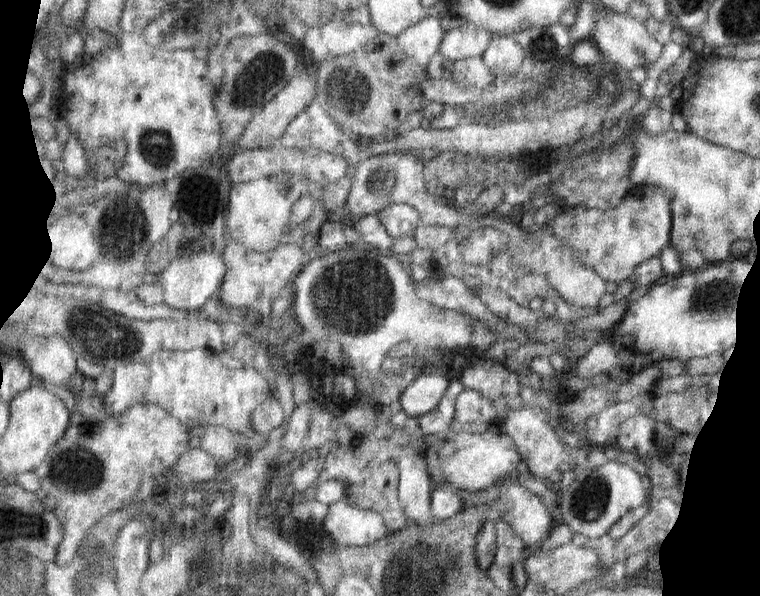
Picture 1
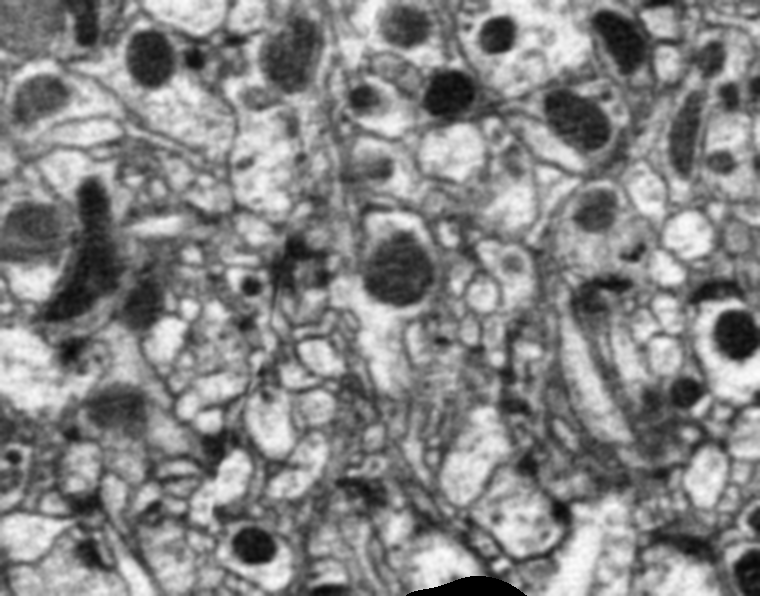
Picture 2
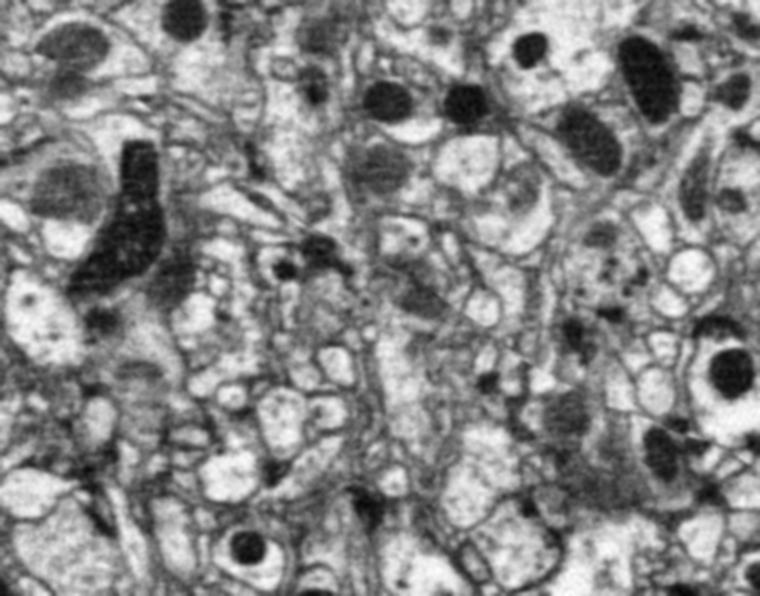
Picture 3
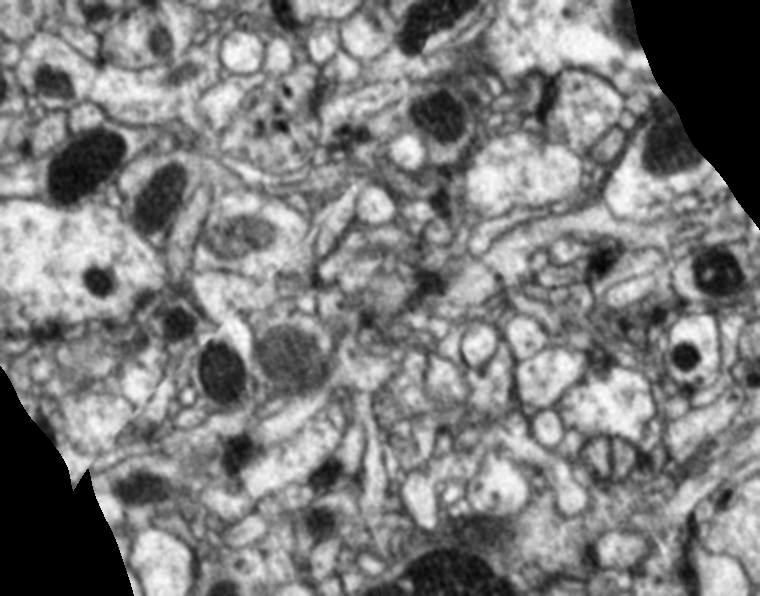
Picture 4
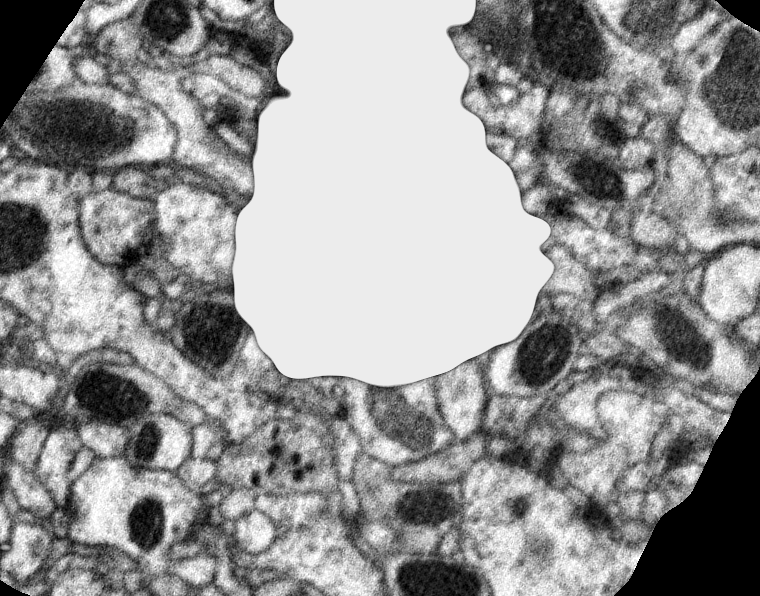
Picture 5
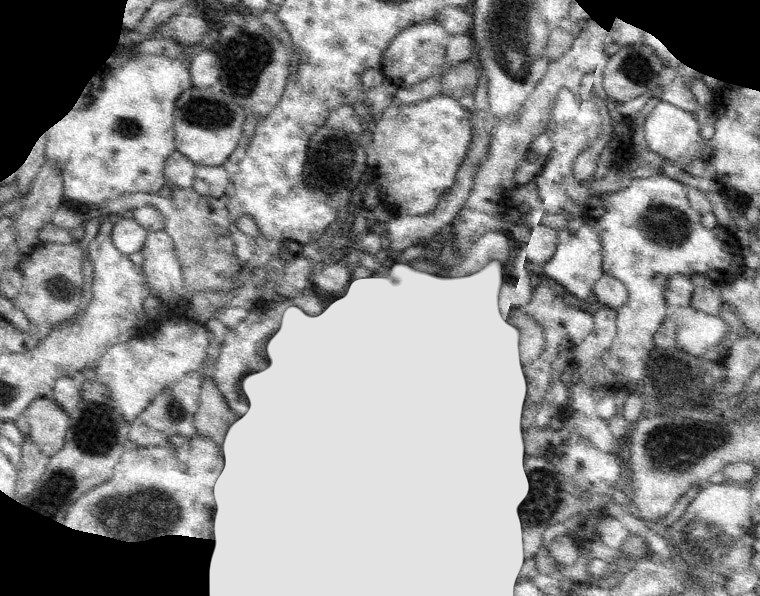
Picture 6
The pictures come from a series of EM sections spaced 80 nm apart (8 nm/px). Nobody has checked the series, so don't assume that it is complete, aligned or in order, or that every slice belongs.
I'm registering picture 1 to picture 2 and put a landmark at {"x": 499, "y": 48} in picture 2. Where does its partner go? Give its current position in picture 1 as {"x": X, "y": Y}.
{"x": 167, "y": 143}

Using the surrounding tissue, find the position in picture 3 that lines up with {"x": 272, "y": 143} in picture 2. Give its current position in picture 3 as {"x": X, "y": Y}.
{"x": 297, "y": 114}

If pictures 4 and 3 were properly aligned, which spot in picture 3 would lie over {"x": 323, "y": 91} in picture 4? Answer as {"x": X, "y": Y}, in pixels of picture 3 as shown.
{"x": 623, "y": 330}

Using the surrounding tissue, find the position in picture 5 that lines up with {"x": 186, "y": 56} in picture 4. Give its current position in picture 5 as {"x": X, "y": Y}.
{"x": 292, "y": 573}

